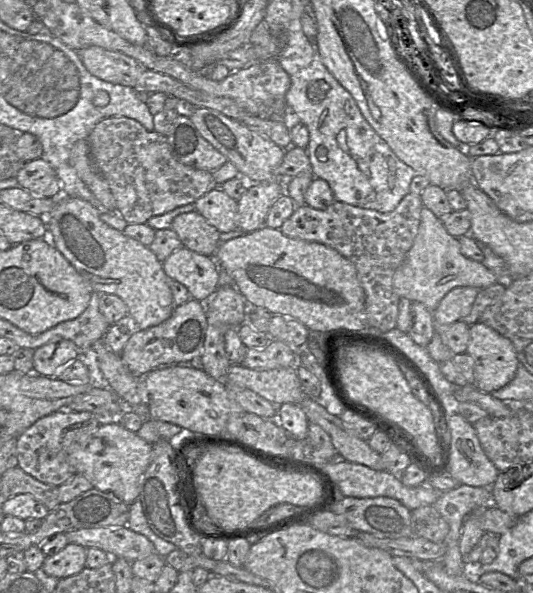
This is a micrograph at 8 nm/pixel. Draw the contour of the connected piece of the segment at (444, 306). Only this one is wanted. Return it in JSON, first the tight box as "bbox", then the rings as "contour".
{"bbox":[432,286,479,325],"contour":[[[463,286],[449,291],[432,312],[435,325],[451,324],[467,316],[479,290]]]}

